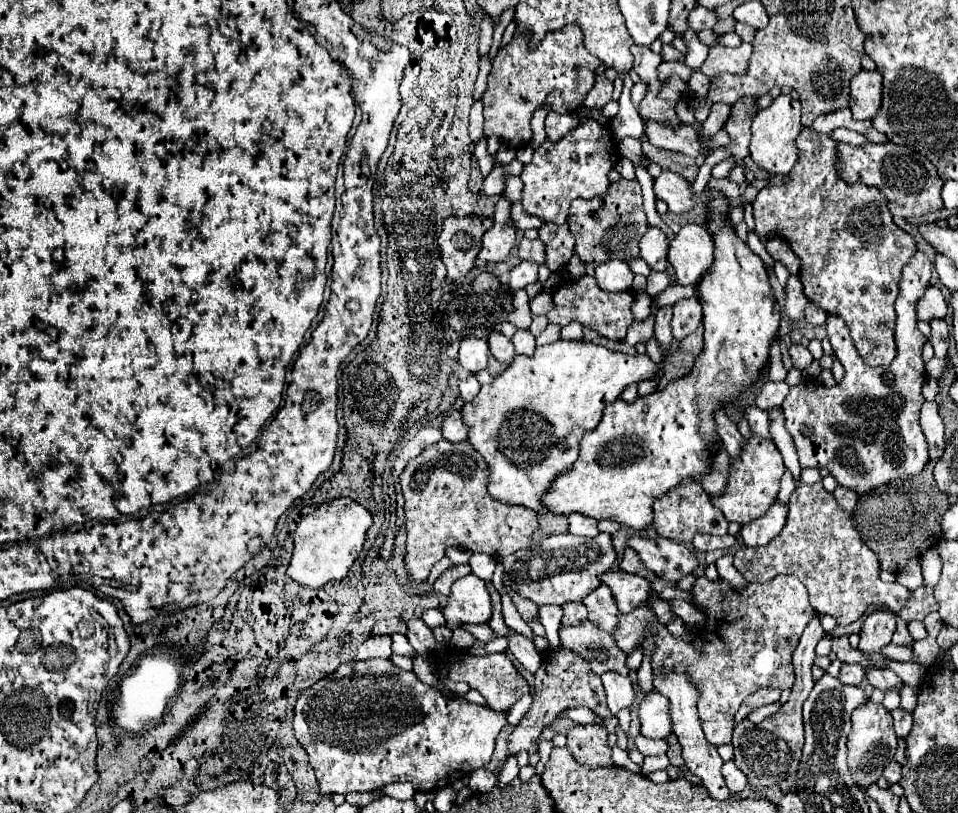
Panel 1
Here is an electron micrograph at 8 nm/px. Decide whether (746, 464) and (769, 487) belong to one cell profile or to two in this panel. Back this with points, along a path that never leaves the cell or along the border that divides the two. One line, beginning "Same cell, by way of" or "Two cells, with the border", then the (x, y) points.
Same cell, by way of (760, 475)

